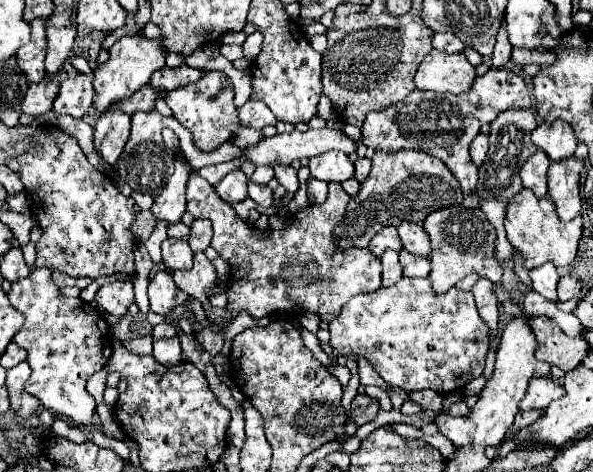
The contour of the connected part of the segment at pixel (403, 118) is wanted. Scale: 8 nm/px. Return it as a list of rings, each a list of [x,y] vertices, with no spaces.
[[[490,69],[486,75],[476,77],[472,89],[462,95],[444,93],[442,99],[438,93],[426,91],[422,99],[396,103],[384,111],[374,111],[366,115],[362,125],[362,143],[376,151],[396,153],[400,149],[424,151],[432,157],[444,161],[444,165],[458,179],[464,193],[476,189],[478,167],[470,161],[468,145],[478,135],[480,125],[492,123],[502,111],[508,109],[528,109],[532,105],[528,87],[524,79],[508,69]]]

